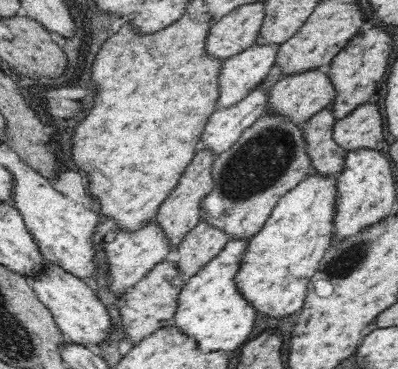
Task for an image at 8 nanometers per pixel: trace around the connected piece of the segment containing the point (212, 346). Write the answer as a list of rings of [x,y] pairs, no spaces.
[[[231,239],[207,265],[182,285],[177,298],[174,325],[181,333],[192,337],[203,353],[235,351],[243,345],[257,317],[256,309],[238,292],[234,277],[240,267],[241,256],[250,239]]]

